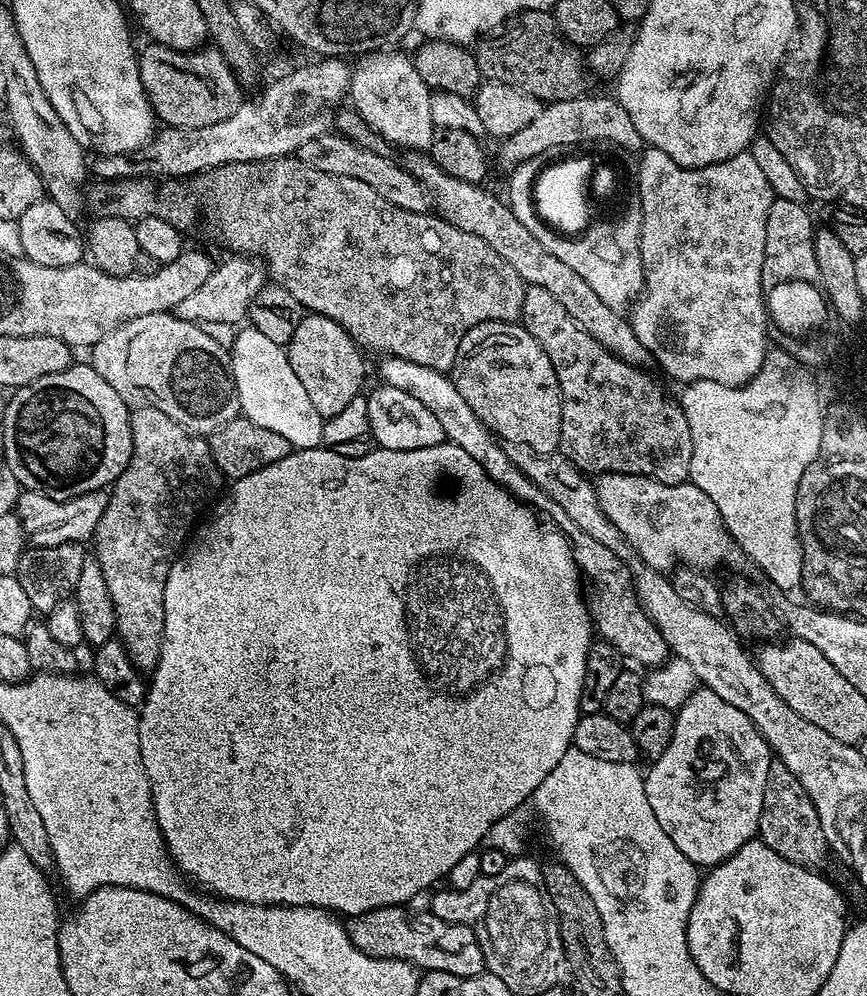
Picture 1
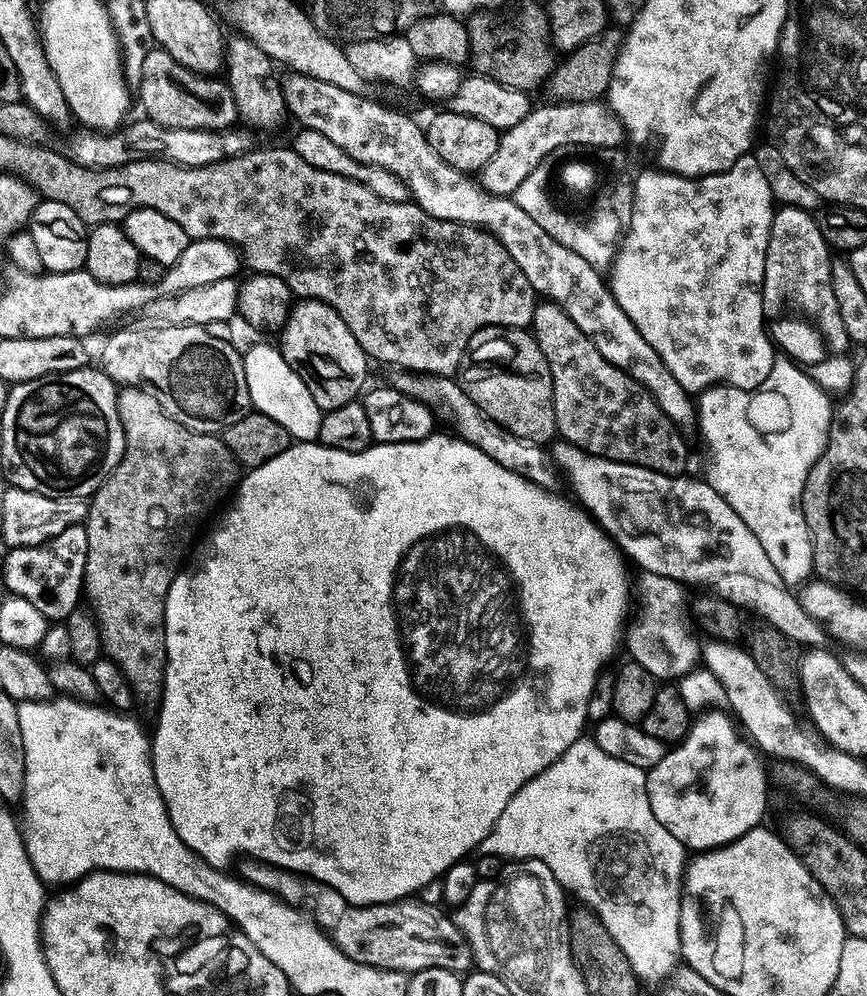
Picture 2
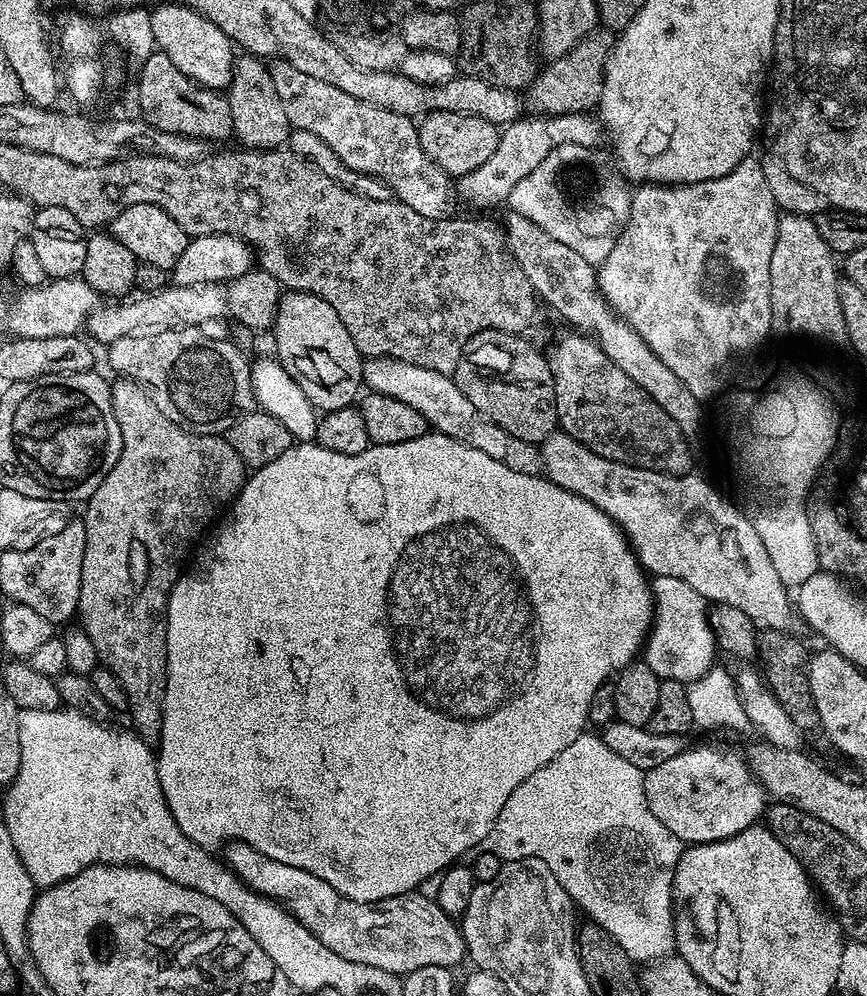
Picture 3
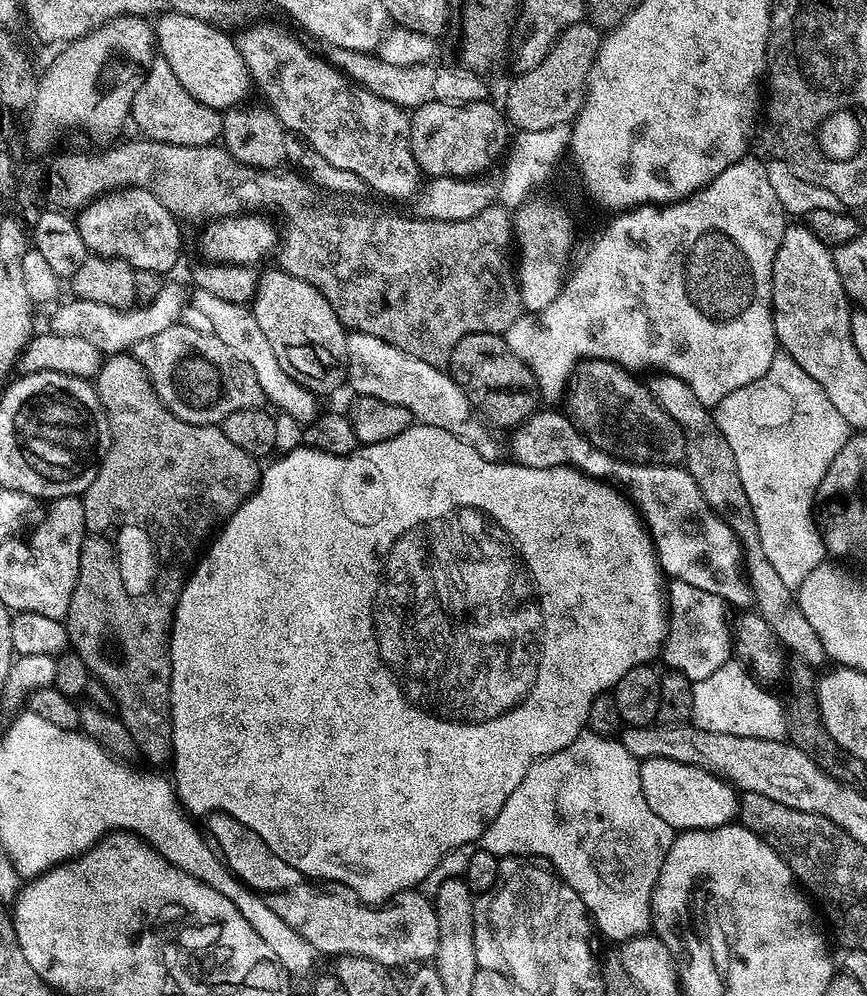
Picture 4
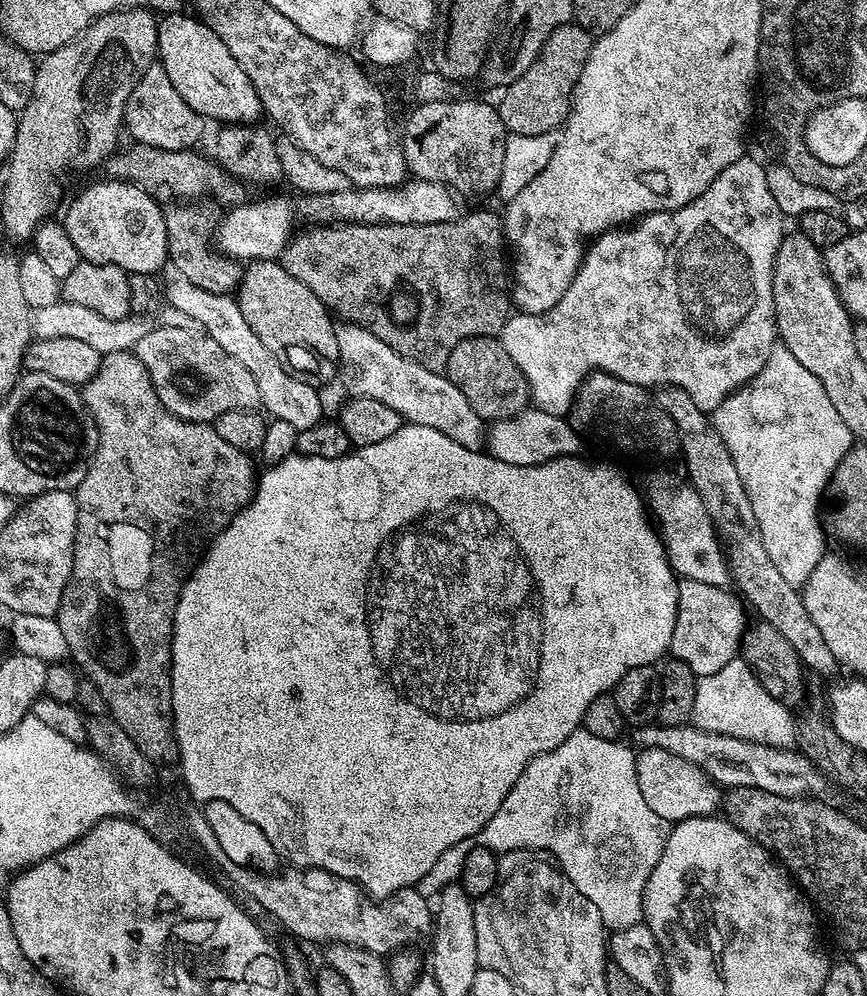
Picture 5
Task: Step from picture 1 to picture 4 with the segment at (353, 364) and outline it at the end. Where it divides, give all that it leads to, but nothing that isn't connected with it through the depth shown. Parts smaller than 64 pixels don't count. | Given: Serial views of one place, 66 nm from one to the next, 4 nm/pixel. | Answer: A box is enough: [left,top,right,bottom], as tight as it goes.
[250,270,350,398]

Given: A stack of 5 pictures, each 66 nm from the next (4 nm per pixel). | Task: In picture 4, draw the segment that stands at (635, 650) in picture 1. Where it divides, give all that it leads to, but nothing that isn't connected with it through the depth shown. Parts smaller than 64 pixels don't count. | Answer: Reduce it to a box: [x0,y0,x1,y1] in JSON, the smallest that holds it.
[662,579,730,682]

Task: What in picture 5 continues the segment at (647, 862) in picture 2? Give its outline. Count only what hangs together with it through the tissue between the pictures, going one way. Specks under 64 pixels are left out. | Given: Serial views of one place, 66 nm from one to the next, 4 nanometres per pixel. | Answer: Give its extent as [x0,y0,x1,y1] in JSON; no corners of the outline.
[478,726,670,930]

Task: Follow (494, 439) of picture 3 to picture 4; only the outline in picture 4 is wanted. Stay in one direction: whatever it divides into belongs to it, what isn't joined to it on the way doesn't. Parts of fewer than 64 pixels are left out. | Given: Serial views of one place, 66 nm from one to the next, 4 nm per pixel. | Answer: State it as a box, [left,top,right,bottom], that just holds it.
[346,332,501,459]

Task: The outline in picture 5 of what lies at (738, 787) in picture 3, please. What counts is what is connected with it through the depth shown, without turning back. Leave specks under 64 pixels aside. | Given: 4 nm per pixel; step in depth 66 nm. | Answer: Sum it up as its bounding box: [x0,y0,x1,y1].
[636,748,721,822]

